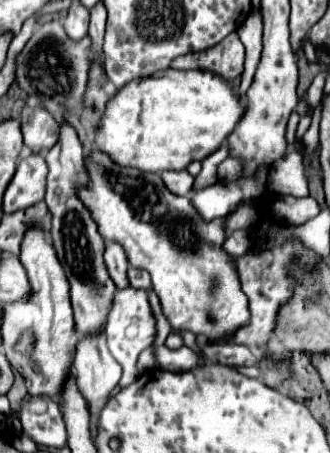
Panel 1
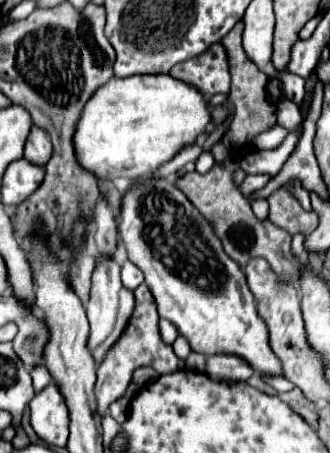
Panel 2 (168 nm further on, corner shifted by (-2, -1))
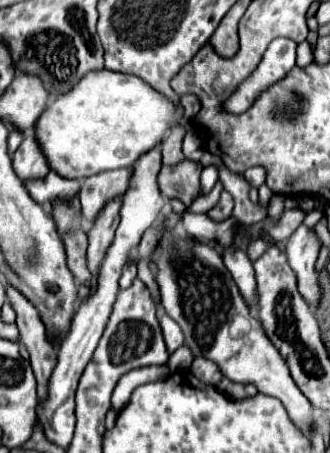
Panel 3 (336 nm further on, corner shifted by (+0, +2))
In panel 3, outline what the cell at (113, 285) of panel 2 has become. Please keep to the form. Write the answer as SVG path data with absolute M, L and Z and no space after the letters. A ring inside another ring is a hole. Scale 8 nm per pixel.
M113 197L95 217L93 227L87 231L89 237L89 249L87 249L87 261L89 261L89 269L93 273L93 283L91 289L95 289L95 277L97 277L97 269L105 257L107 247L113 241L115 229L119 225L119 209L121 209L121 197Z

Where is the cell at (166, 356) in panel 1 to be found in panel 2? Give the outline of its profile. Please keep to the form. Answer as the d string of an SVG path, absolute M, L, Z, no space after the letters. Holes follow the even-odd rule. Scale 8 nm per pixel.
M141 284L135 290L135 298L137 298L137 308L135 308L135 314L133 314L129 326L125 328L125 332L119 338L119 342L109 350L107 358L97 368L95 396L97 396L97 408L99 408L101 416L107 412L107 406L113 400L124 396L127 387L132 381L133 368L151 366L151 368L157 370L157 374L171 374L171 372L177 372L177 370L181 370L185 366L185 362L173 352L173 348L169 344L165 344L163 338L159 336L159 314L157 314L155 302L153 302L155 298L149 292L147 284Z

